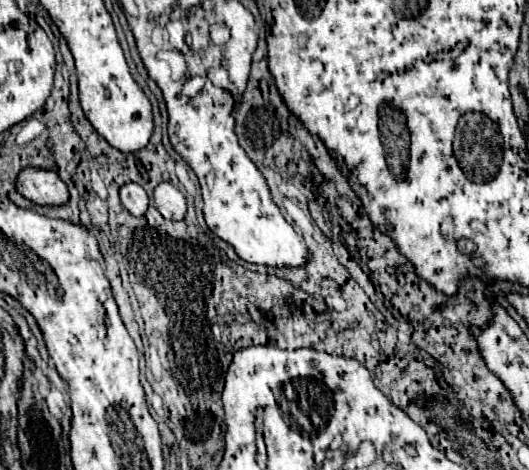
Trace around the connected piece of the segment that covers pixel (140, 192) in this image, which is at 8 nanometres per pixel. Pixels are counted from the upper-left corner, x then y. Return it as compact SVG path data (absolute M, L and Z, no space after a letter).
M126 183L120 189L120 199L122 199L122 205L134 217L144 217L144 213L148 211L148 195L138 183Z

